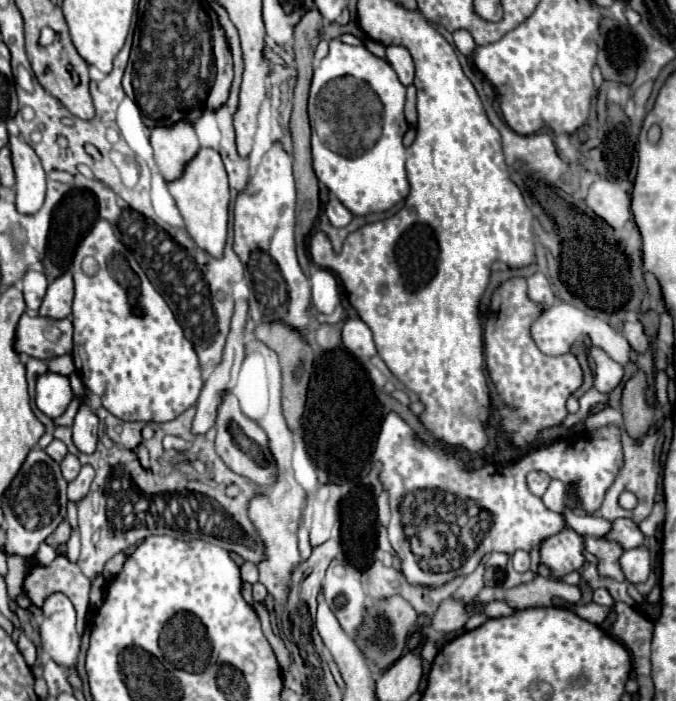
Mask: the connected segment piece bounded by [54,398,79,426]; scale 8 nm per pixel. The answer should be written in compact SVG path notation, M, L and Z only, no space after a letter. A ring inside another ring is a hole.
M73 398L73 402L69 404L69 408L63 412L63 416L54 420L56 426L71 426L73 424L73 418L77 414L77 408L79 408L79 400Z

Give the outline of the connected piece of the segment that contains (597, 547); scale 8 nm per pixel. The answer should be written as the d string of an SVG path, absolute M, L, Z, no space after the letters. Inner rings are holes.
M583 536L583 546L589 554L593 554L597 558L597 572L599 576L605 578L613 578L623 582L623 570L619 566L619 558L625 552L621 548L621 544L613 542L613 540L603 540L603 538L595 538L595 536Z

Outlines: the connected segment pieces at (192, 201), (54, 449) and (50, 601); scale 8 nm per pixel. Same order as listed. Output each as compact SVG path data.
M201 148L187 164L187 172L171 184L167 184L173 200L177 202L177 208L185 220L185 228L189 236L195 240L199 248L209 252L213 258L221 258L227 242L227 218L229 218L229 186L227 186L227 174L221 162L219 152Z
M53 440L53 442L45 448L45 452L47 452L55 462L61 462L61 460L65 458L65 454L67 454L67 446L65 446L61 440Z
M63 594L49 596L43 604L45 620L41 624L43 650L65 668L77 666L81 636L75 630L75 608Z

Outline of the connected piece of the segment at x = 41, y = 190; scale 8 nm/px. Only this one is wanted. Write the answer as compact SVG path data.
M11 136L9 148L15 166L15 192L17 210L21 214L35 214L45 198L45 170L35 154L35 150L21 138Z

